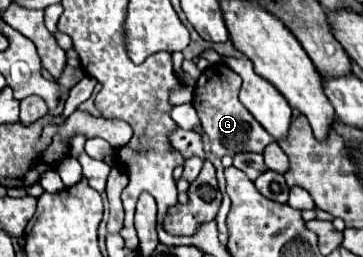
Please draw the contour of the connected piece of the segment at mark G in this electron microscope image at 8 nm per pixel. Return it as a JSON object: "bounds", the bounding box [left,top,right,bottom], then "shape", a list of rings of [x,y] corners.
{"bounds":[193,62,275,156],"shape":[[[223,62],[213,64],[211,68],[207,68],[195,86],[195,98],[193,98],[193,106],[197,110],[197,116],[201,120],[201,126],[205,130],[205,134],[211,140],[211,152],[215,156],[235,156],[237,152],[263,152],[267,144],[271,144],[275,138],[247,112],[247,108],[239,102],[237,94],[241,88],[241,78]]]}

